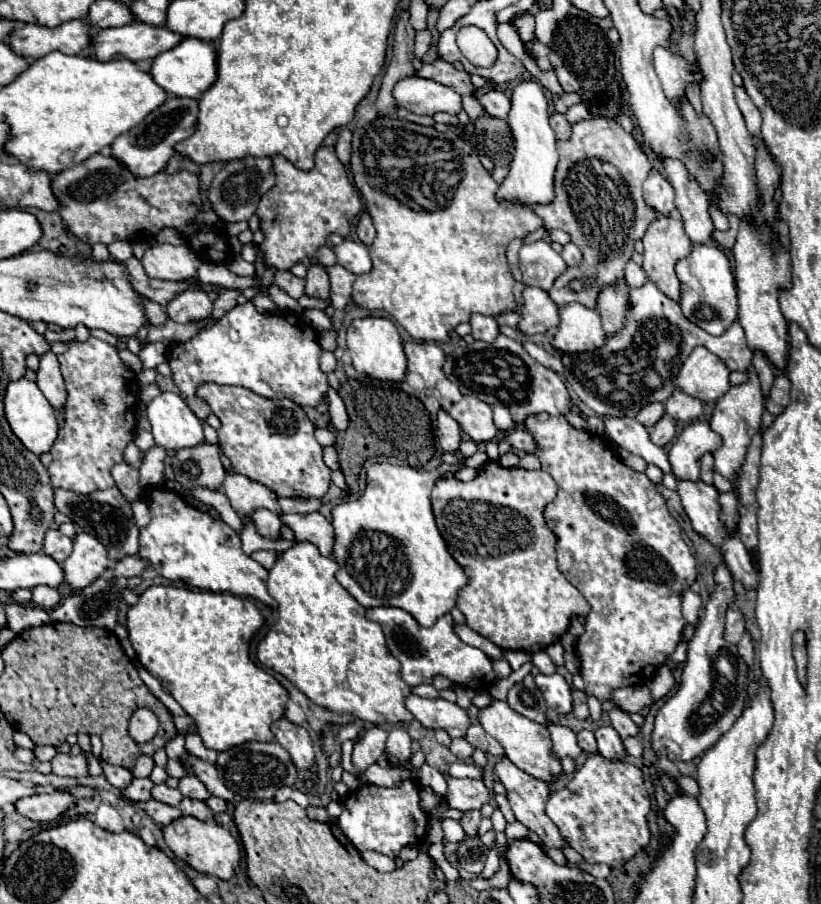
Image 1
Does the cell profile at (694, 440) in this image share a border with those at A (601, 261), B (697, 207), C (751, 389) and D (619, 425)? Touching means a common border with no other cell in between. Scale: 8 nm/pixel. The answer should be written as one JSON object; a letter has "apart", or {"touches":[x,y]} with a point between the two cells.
{"A":"apart","B":"apart","C":{"touches":[715,433]},"D":{"touches":[668,460]}}

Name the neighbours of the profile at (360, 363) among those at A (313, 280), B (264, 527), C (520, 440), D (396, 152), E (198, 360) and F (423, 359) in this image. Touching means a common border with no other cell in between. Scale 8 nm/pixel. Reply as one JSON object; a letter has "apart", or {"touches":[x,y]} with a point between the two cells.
{"A":"apart","B":"apart","C":"apart","D":{"touches":[396,324]},"E":"apart","F":{"touches":[404,354]}}

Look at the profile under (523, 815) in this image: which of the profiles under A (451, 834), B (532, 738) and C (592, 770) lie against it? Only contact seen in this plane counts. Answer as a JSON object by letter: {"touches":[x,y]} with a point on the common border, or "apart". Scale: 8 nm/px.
{"A":"apart","B":{"touches":[526,771]},"C":{"touches":[553,821]}}

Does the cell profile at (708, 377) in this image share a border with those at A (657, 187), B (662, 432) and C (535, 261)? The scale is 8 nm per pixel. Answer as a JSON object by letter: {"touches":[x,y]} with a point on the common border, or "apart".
{"A":"apart","B":"apart","C":"apart"}

